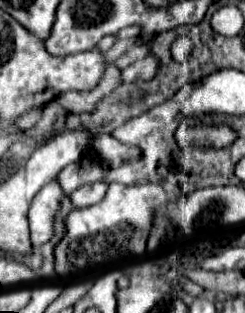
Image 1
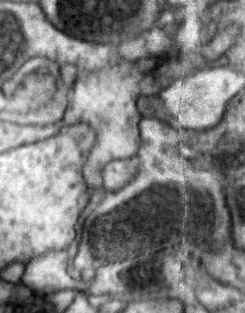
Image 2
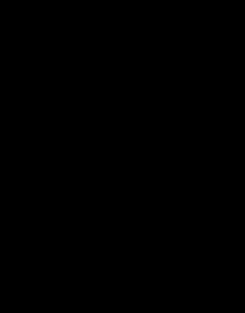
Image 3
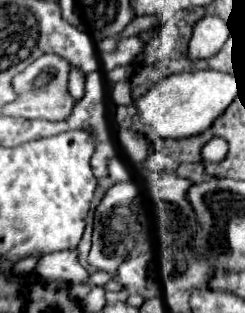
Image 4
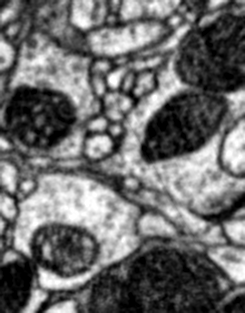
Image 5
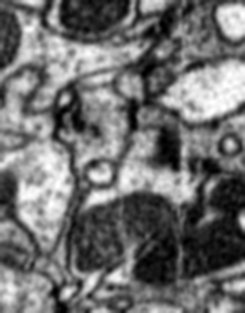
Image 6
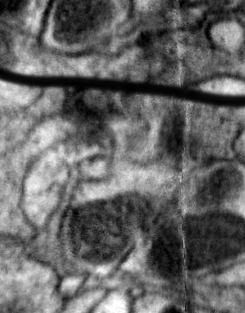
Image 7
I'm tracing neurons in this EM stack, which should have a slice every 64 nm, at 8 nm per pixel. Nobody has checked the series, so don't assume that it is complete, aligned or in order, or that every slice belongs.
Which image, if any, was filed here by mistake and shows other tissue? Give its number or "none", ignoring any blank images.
5

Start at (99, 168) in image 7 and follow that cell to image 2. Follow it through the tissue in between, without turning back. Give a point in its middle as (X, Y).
(118, 173)

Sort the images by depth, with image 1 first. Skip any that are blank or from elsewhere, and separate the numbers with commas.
1, 7, 6, 4, 2

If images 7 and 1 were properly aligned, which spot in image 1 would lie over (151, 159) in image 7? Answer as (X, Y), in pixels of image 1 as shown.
(150, 178)

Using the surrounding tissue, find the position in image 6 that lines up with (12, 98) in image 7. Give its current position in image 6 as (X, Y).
(7, 116)

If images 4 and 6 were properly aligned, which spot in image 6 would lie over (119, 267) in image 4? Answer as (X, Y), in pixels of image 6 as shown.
(97, 274)

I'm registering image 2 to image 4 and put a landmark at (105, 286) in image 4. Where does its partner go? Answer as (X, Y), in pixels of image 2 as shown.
(87, 291)

